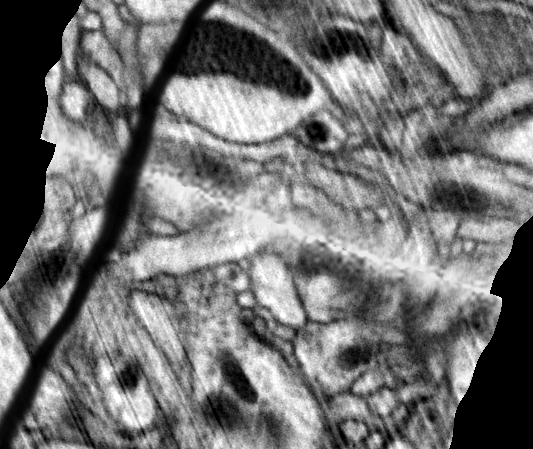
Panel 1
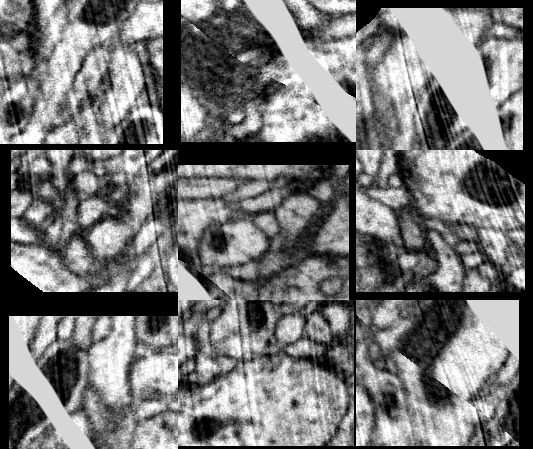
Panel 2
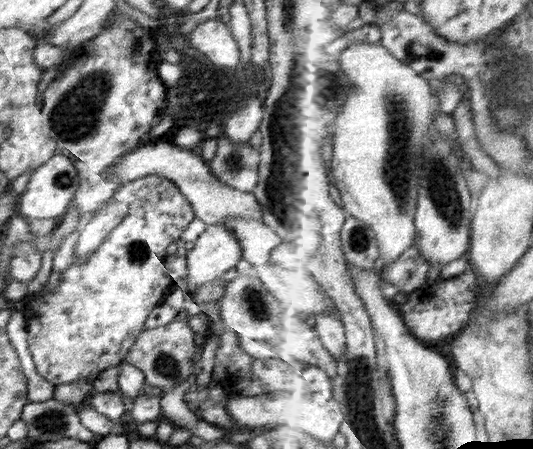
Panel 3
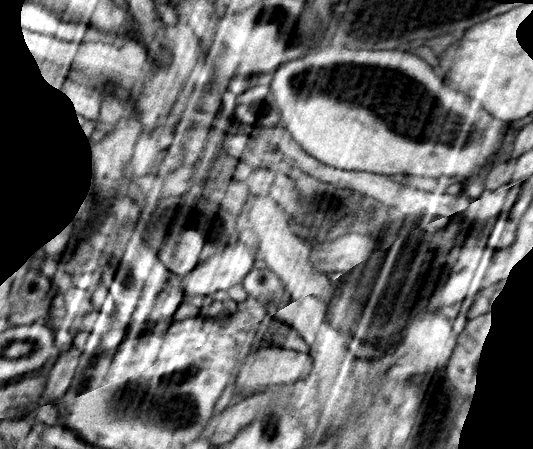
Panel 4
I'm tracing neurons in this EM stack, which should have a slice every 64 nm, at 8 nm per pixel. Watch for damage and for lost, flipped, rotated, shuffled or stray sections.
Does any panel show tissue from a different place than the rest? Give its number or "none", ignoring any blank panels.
none

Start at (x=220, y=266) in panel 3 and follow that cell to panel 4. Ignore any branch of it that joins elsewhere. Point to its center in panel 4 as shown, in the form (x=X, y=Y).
(x=222, y=271)

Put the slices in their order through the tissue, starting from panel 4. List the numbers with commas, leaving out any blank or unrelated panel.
4, 1, 2, 3

